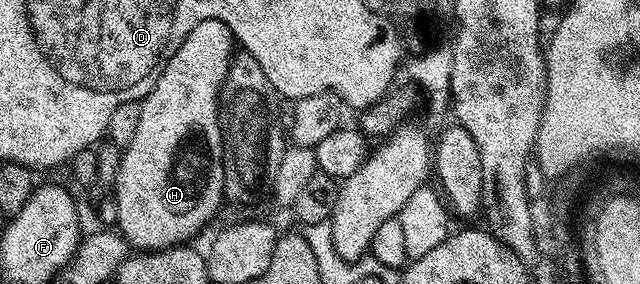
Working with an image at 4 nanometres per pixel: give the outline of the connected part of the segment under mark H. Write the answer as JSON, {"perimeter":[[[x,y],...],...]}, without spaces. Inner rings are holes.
{"perimeter":[[[212,19],[211,21],[199,21],[191,33],[187,33],[187,41],[175,49],[175,53],[167,61],[155,89],[140,100],[141,112],[139,113],[139,126],[135,129],[135,137],[131,137],[129,144],[121,152],[121,164],[119,165],[117,182],[115,184],[115,198],[117,201],[116,230],[122,239],[129,244],[130,248],[138,252],[163,251],[166,247],[176,247],[190,242],[192,235],[197,235],[213,219],[213,214],[220,209],[225,199],[225,178],[223,177],[223,161],[221,160],[221,126],[217,116],[217,98],[221,92],[223,81],[227,77],[229,60],[235,54],[235,40],[231,29],[223,21]]]}

